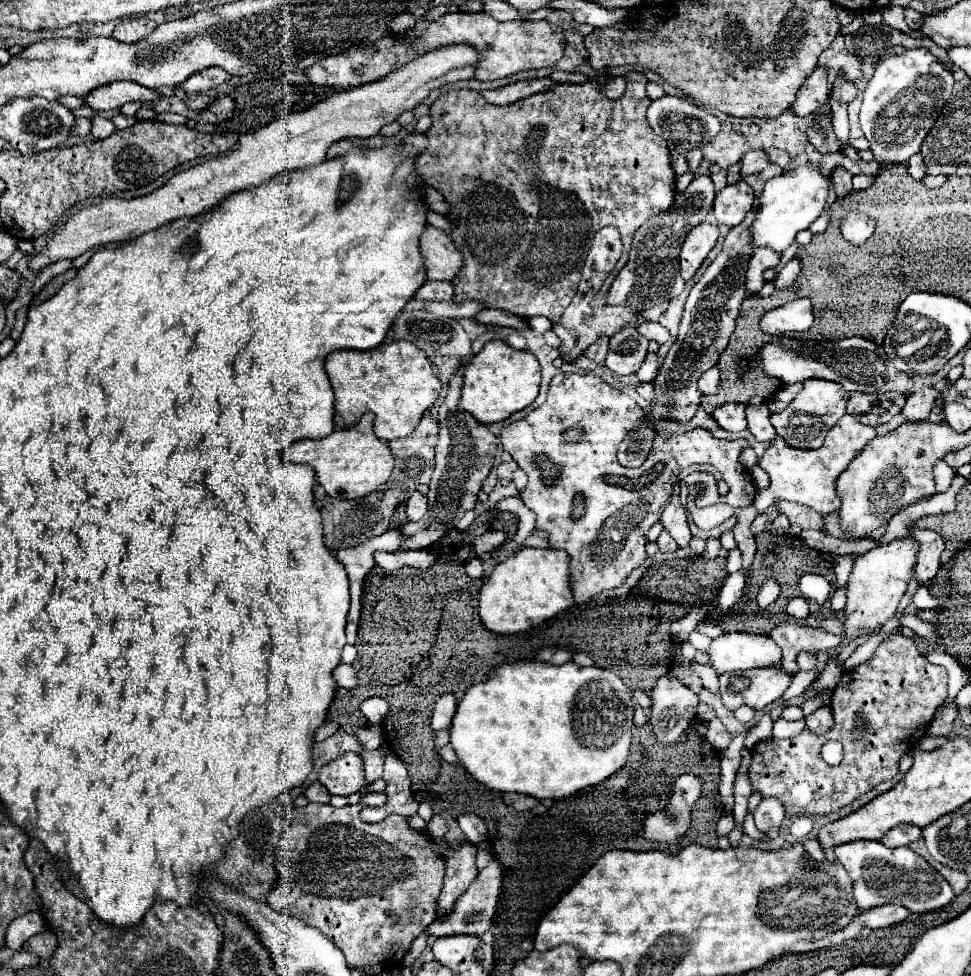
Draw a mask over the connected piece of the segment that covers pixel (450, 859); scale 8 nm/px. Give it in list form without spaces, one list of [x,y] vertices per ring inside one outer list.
[[[464,843],[458,849],[450,849],[446,857],[446,879],[442,893],[438,897],[438,915],[436,919],[442,919],[454,911],[456,899],[470,887],[470,883],[476,879],[476,847],[474,843]]]

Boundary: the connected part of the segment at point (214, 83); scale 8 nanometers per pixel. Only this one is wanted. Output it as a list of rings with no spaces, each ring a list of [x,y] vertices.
[[[208,67],[208,69],[198,71],[192,77],[188,77],[182,83],[182,89],[186,93],[202,93],[202,91],[218,87],[220,83],[224,83],[228,79],[230,79],[230,75],[226,75],[226,71],[222,71],[220,67]]]

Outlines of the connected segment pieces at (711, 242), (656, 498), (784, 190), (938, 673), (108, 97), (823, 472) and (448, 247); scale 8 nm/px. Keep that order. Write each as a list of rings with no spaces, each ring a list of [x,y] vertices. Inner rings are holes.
[[[700,223],[686,235],[680,251],[680,273],[684,281],[690,281],[690,277],[694,277],[696,269],[714,249],[716,239],[718,239],[718,225],[714,223]]]
[[[558,373],[550,383],[546,403],[542,407],[530,411],[524,419],[506,425],[500,433],[500,443],[502,443],[504,451],[508,451],[514,457],[514,461],[518,463],[518,467],[522,471],[526,471],[526,475],[528,475],[528,485],[520,491],[520,497],[522,497],[524,505],[536,513],[536,517],[538,517],[536,529],[544,529],[550,535],[550,547],[552,549],[564,549],[570,555],[570,589],[572,589],[574,601],[578,605],[588,603],[594,595],[598,595],[606,589],[620,587],[624,583],[624,579],[630,575],[630,571],[636,569],[640,563],[644,563],[644,559],[646,559],[646,551],[644,551],[646,533],[656,521],[660,521],[660,515],[662,515],[666,503],[670,501],[672,487],[678,481],[678,473],[682,469],[696,465],[696,463],[710,463],[722,473],[724,481],[730,487],[728,497],[722,497],[718,493],[716,479],[706,472],[701,472],[703,480],[682,481],[680,501],[686,509],[688,509],[688,487],[694,483],[702,483],[706,487],[704,495],[694,501],[696,507],[706,507],[706,505],[714,505],[714,503],[728,503],[736,509],[742,509],[754,501],[754,495],[756,495],[754,483],[750,479],[748,469],[744,465],[740,465],[740,461],[738,461],[738,455],[744,447],[748,447],[748,441],[744,441],[744,439],[736,439],[736,441],[716,439],[706,429],[694,429],[690,433],[672,435],[668,439],[664,439],[656,433],[654,449],[650,451],[646,463],[638,469],[624,469],[616,461],[618,445],[620,445],[622,437],[626,437],[632,431],[632,425],[642,421],[642,419],[644,419],[644,411],[638,407],[638,403],[632,397],[628,397],[628,395],[620,393],[618,389],[614,389],[612,385],[608,385],[602,377],[578,375],[578,373]],[[568,429],[580,429],[584,435],[576,443],[568,443],[562,439],[562,433],[566,433]],[[540,455],[546,455],[554,463],[554,467],[560,471],[558,481],[552,485],[544,485],[542,469],[536,465],[536,457],[540,457]],[[604,475],[620,475],[620,477],[632,479],[632,481],[634,479],[640,481],[642,475],[650,475],[650,481],[648,483],[640,481],[642,489],[624,489],[624,487],[604,483]],[[576,497],[584,499],[584,515],[580,515],[580,517],[576,517]]]
[[[806,163],[796,169],[788,169],[782,175],[770,179],[762,191],[760,207],[756,211],[754,223],[752,223],[752,243],[754,247],[774,247],[776,251],[786,251],[796,233],[802,229],[808,229],[814,219],[820,217],[820,213],[826,207],[828,197],[828,185],[830,185],[832,173],[822,173],[818,165]]]
[[[898,635],[894,639],[882,641],[866,663],[842,673],[842,679],[836,685],[830,703],[834,715],[834,729],[830,729],[826,735],[808,735],[808,729],[804,729],[800,735],[792,739],[766,739],[758,743],[752,749],[752,765],[748,771],[750,783],[756,791],[762,793],[762,797],[780,799],[788,817],[834,813],[850,805],[862,793],[872,791],[878,783],[888,781],[898,773],[898,759],[918,745],[918,739],[922,739],[922,735],[926,733],[932,715],[946,701],[946,695],[946,669],[928,663],[926,657],[918,653],[910,637]],[[828,739],[836,739],[844,745],[844,759],[838,767],[826,765],[820,755],[820,747]]]
[[[114,81],[90,91],[90,95],[84,97],[84,105],[94,111],[108,111],[108,109],[120,109],[128,101],[148,103],[156,99],[162,99],[162,97],[158,97],[156,91],[150,91],[138,83]]]
[[[844,415],[826,435],[826,441],[820,449],[802,451],[788,447],[780,437],[766,449],[764,459],[758,463],[770,477],[770,491],[778,499],[796,501],[796,503],[818,503],[818,513],[830,515],[840,509],[840,497],[836,495],[836,479],[848,467],[850,459],[870,441],[874,439],[874,427],[866,427],[858,423],[852,415]]]
[[[428,225],[422,233],[420,247],[430,281],[452,281],[462,269],[462,253],[442,229]]]

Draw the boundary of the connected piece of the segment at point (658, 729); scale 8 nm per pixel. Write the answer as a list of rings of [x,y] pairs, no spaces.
[[[660,677],[652,689],[650,729],[660,743],[674,743],[696,715],[698,695],[674,677]]]

